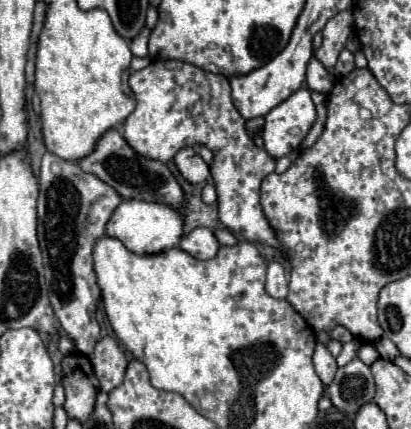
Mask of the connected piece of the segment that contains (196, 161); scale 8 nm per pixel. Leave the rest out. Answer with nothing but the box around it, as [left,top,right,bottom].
[175,147,209,183]

